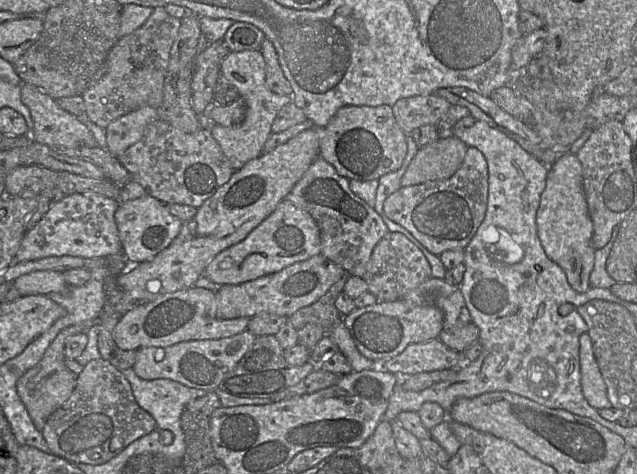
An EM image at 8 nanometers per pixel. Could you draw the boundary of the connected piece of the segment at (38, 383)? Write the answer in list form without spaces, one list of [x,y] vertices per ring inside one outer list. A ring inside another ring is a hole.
[[[74,325],[63,329],[50,344],[43,358],[16,382],[17,393],[25,405],[34,426],[39,431],[43,429],[51,414],[69,399],[75,388],[78,375],[66,367],[64,348],[67,338],[82,330],[83,325]]]

